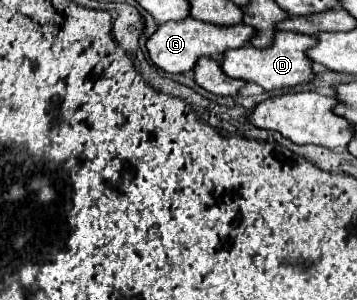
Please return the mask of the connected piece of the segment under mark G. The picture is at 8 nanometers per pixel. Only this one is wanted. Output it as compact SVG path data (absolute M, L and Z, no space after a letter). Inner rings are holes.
M189 16L187 20L165 22L163 26L157 26L157 30L147 38L147 50L149 50L149 58L155 62L155 66L159 66L161 70L171 72L171 74L179 74L179 72L183 74L183 72L193 70L197 58L201 58L201 56L221 58L221 54L225 50L245 46L253 34L255 34L255 30L243 22L241 22L241 26L211 26L209 22L199 22Z

